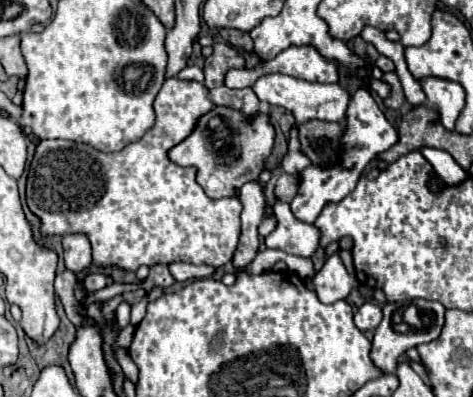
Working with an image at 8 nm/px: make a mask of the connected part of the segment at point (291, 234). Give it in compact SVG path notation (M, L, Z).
M275 203L275 215L279 219L277 229L265 237L267 247L271 249L283 249L297 257L311 257L319 249L321 231L315 225L303 223L293 217L289 211L289 203Z

